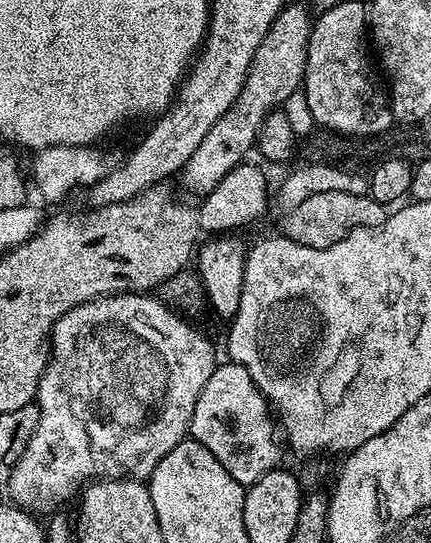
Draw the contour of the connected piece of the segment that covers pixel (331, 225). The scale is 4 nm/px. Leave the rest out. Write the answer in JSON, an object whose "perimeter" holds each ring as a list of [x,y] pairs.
{"perimeter":[[[318,192],[318,196],[310,196],[310,200],[291,207],[287,214],[288,219],[285,220],[282,230],[283,237],[303,246],[325,250],[330,248],[330,244],[338,244],[338,240],[342,240],[360,226],[381,226],[387,220],[389,211],[369,193]]]}

